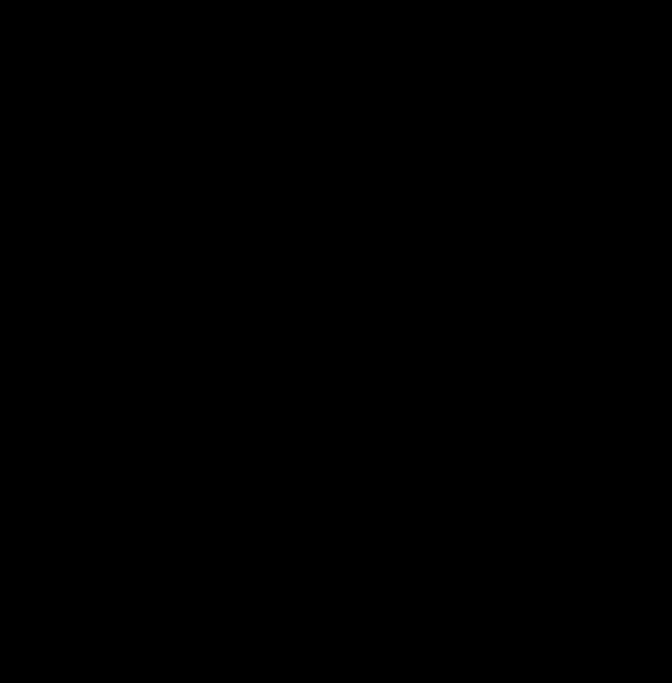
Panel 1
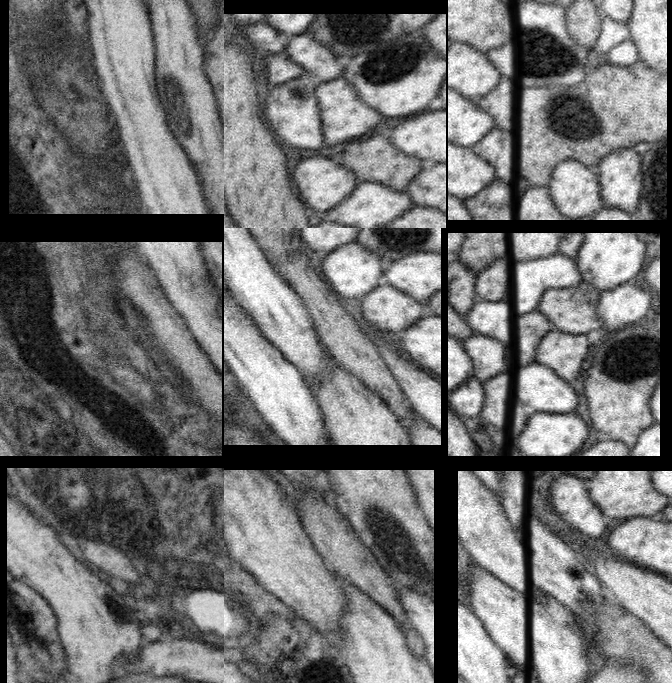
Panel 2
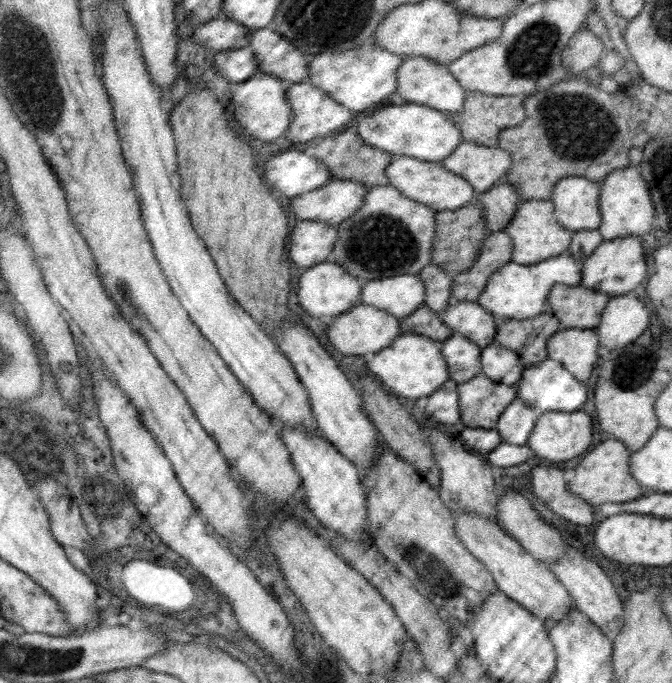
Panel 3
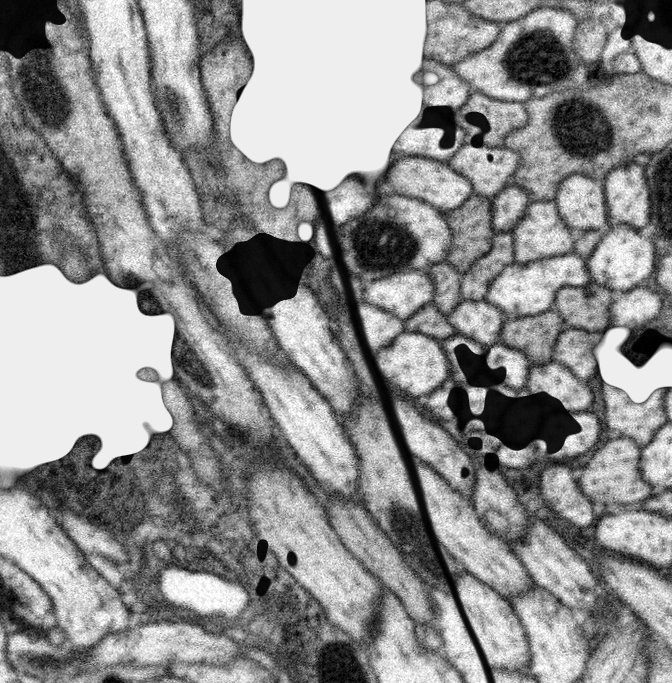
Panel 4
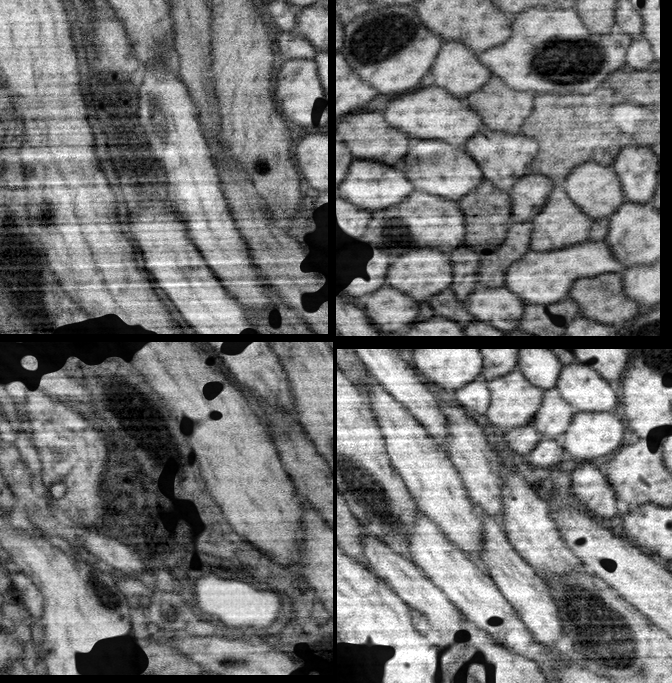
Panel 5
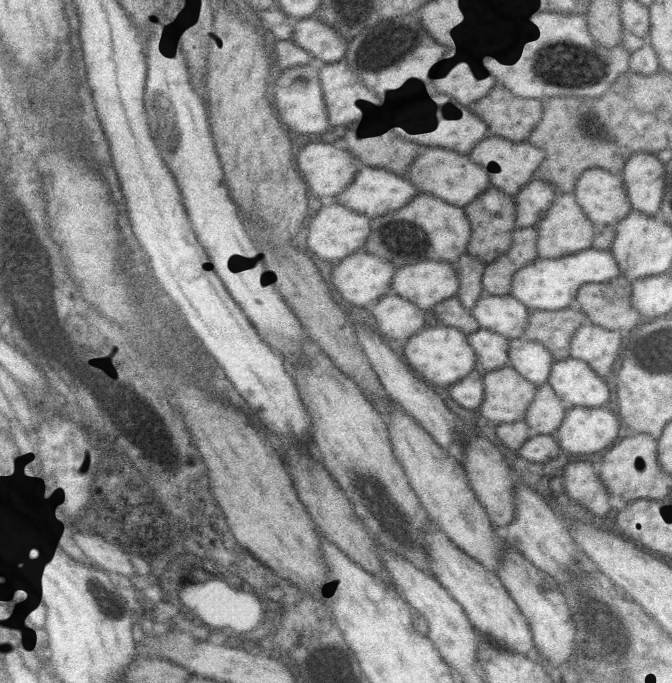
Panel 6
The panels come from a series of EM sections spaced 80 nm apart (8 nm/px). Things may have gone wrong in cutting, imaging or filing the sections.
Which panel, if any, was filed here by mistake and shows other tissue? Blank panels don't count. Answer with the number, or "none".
none

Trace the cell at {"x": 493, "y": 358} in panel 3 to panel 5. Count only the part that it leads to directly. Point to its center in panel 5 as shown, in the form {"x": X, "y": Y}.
{"x": 538, "y": 365}

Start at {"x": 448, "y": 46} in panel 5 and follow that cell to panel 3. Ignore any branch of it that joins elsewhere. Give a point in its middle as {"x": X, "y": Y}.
{"x": 419, "y": 81}

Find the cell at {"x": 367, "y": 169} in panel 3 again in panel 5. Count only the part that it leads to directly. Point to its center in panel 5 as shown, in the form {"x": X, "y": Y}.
{"x": 367, "y": 137}

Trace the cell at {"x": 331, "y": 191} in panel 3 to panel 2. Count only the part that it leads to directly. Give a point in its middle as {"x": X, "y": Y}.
{"x": 371, "y": 205}

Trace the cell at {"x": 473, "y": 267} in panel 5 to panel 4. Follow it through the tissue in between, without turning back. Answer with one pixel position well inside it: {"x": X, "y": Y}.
{"x": 446, "y": 295}

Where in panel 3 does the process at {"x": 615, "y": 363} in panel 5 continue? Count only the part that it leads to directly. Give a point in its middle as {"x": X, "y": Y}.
{"x": 575, "y": 349}

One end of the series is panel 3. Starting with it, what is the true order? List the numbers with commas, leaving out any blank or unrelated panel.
3, 4, 2, 6, 5

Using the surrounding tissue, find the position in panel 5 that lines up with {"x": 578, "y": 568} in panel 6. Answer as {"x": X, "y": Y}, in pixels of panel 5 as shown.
{"x": 578, "y": 575}

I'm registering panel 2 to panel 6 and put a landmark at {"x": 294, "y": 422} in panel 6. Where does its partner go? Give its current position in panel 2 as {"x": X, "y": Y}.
{"x": 296, "y": 411}

